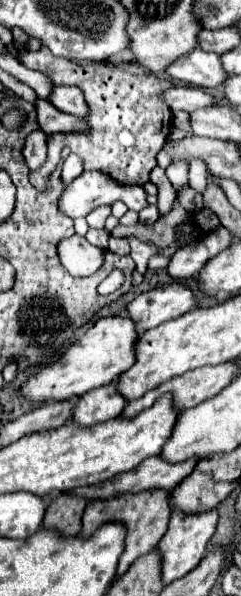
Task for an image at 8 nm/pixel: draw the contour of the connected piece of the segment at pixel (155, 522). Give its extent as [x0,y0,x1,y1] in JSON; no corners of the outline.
[82,489,172,577]

